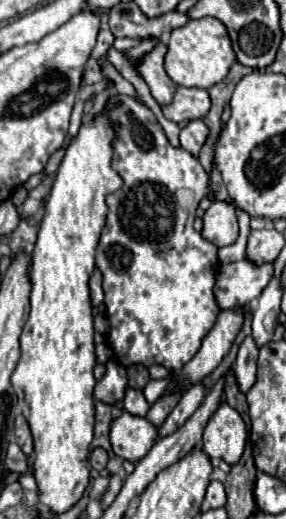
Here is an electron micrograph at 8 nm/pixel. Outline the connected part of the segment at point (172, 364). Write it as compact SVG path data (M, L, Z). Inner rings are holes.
M114 93L106 99L106 105L104 105L104 111L106 115L110 115L110 121L114 123L114 171L122 177L122 189L118 193L112 193L106 197L106 205L108 205L108 219L106 219L106 225L102 229L102 237L100 237L100 243L98 243L98 249L96 249L96 265L98 269L102 271L104 275L104 303L106 303L106 313L108 313L108 321L110 321L110 341L112 341L112 349L116 353L116 357L120 359L122 365L132 365L132 363L142 363L146 367L154 365L154 363L162 363L166 369L170 371L180 371L196 353L198 353L198 347L202 345L202 339L206 337L206 333L214 327L216 323L216 317L220 313L216 301L214 301L214 293L212 293L212 287L214 287L214 281L216 281L216 269L218 269L218 247L212 245L210 241L202 239L200 233L194 231L192 223L194 223L194 213L198 209L198 203L202 197L208 195L208 173L202 169L202 165L198 163L198 159L194 155L190 155L188 151L184 151L182 147L172 147L170 141L166 139L164 135L164 129L160 127L160 123L156 121L154 113L138 99L134 97L128 97L128 95L120 95L120 93ZM180 189L186 189L186 199L176 199L176 191Z

